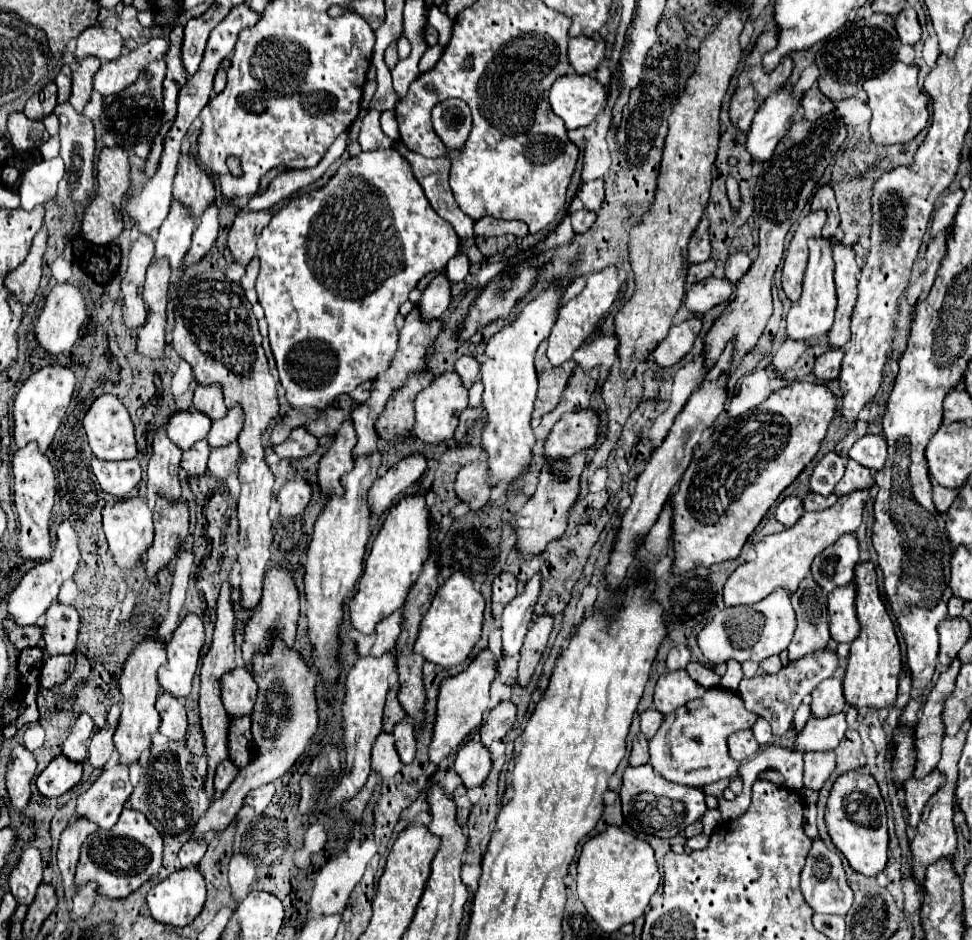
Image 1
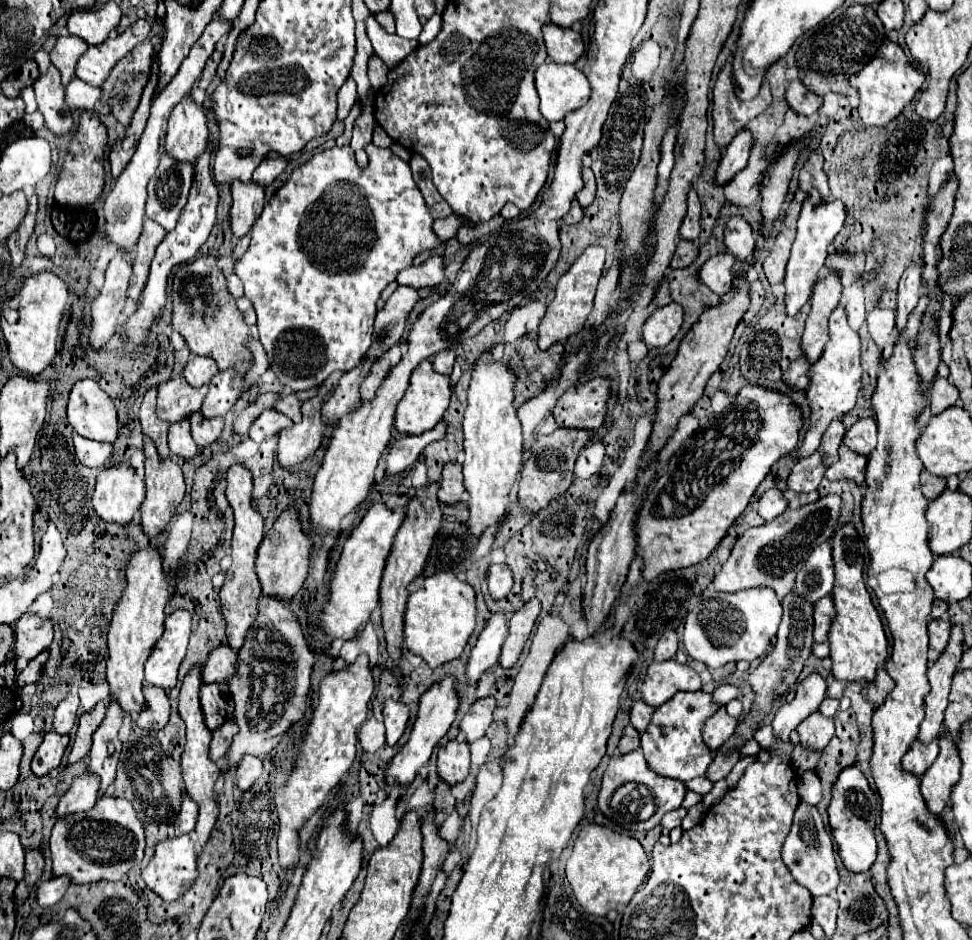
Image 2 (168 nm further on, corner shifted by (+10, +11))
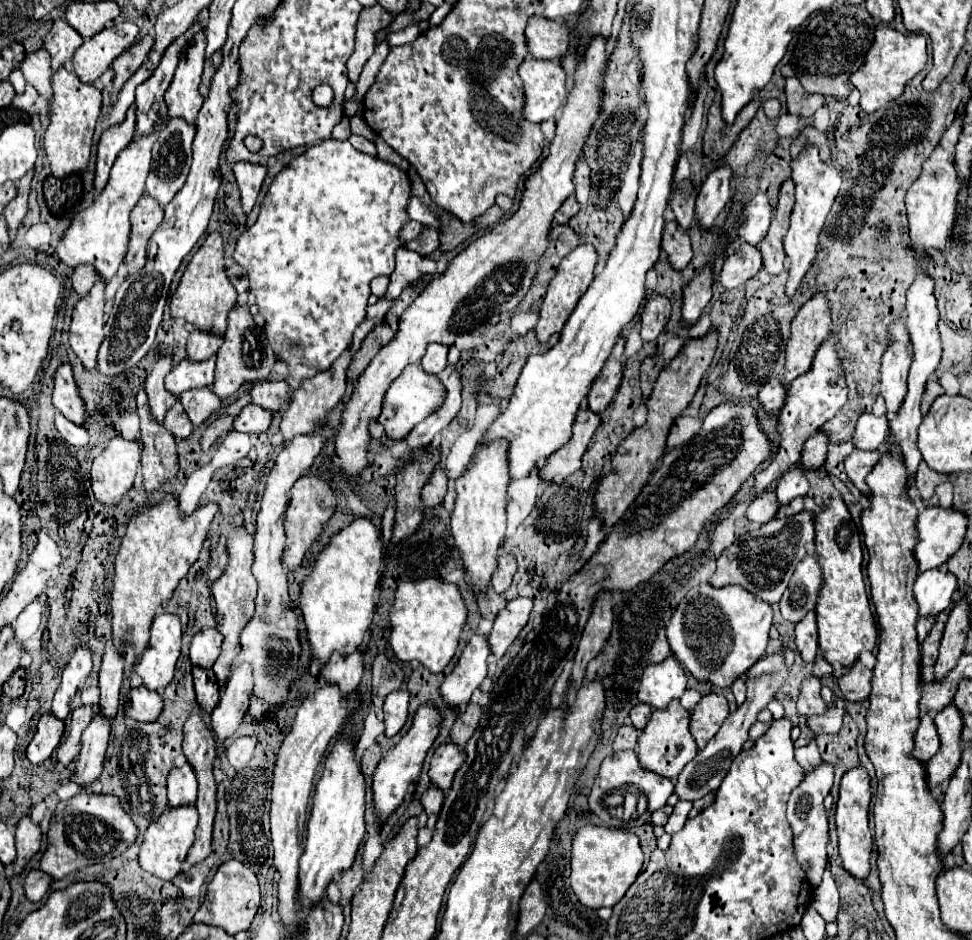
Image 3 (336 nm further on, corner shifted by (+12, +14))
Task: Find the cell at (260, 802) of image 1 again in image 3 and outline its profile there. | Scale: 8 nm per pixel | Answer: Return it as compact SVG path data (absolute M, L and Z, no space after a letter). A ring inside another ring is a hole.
M237 738L229 748L227 748L227 760L229 764L239 772L243 770L251 758L253 758L253 750L255 750L257 738Z

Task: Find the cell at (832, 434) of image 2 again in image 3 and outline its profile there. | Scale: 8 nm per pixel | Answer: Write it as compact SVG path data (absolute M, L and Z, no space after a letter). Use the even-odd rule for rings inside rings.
M817 432L815 436L811 436L807 440L807 444L803 446L803 452L801 452L801 466L805 470L817 470L825 464L827 460L827 436L825 432Z

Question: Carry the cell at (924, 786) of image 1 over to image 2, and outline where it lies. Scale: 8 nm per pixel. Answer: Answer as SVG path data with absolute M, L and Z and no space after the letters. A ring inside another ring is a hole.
M915 741L909 749L909 753L903 757L903 767L909 773L923 775L931 767L931 763L937 759L937 755L939 755L937 741L931 741L929 745L923 745L921 741Z

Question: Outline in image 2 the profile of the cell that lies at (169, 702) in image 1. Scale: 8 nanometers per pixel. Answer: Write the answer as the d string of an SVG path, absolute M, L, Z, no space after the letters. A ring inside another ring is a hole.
M147 685L143 687L143 695L145 695L145 709L137 717L137 725L149 731L163 729L169 721L169 709L171 709L165 691Z

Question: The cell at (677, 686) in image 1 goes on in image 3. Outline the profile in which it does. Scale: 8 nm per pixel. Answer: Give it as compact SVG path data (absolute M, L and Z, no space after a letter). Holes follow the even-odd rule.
M665 658L659 664L649 664L643 670L639 684L639 700L653 708L667 708L673 698L679 698L687 690L687 676L683 666L673 658Z

